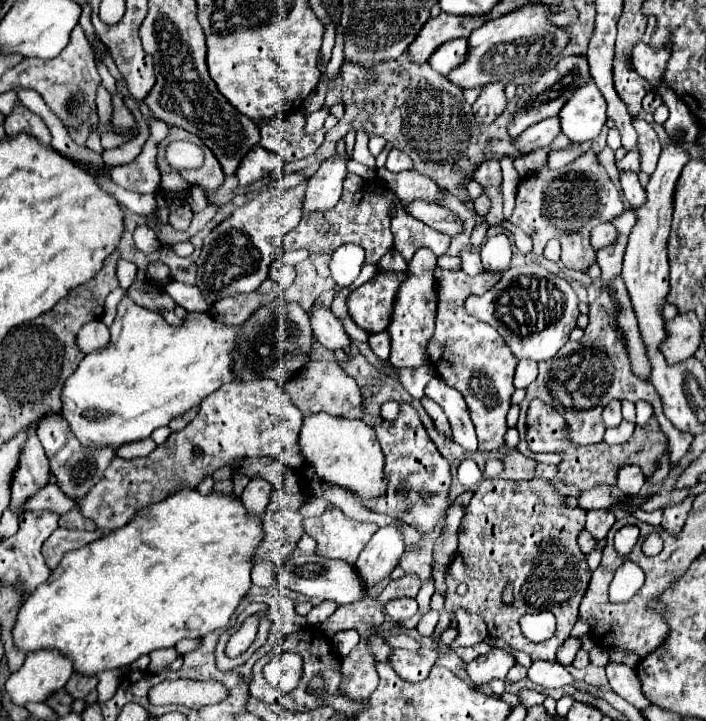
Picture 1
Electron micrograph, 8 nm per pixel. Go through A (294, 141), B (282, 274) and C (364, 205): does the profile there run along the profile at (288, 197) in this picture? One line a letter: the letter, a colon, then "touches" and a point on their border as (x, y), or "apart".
A: apart
B: touches (269, 267)
C: touches (289, 231)

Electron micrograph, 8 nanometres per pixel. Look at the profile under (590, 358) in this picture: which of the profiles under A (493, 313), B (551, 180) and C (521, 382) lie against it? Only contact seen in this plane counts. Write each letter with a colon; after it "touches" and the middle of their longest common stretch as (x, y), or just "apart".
A: touches (554, 356)
B: touches (619, 215)
C: touches (535, 377)

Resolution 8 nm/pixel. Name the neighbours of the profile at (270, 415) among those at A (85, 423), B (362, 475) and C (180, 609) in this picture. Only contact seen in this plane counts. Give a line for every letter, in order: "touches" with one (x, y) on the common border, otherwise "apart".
A: touches (215, 391)
B: touches (297, 440)
C: touches (151, 504)

